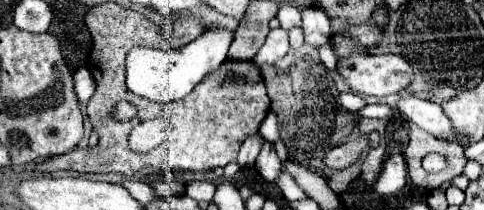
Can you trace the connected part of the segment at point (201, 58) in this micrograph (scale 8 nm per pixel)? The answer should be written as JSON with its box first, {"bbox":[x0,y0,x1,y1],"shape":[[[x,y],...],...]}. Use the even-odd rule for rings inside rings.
{"bbox":[126,23,234,103],"shape":[[[214,23],[212,29],[208,29],[184,49],[162,51],[149,47],[134,48],[126,57],[126,85],[132,93],[156,103],[178,101],[186,97],[216,65],[226,61],[226,53],[232,41],[234,33],[228,27]]]}

